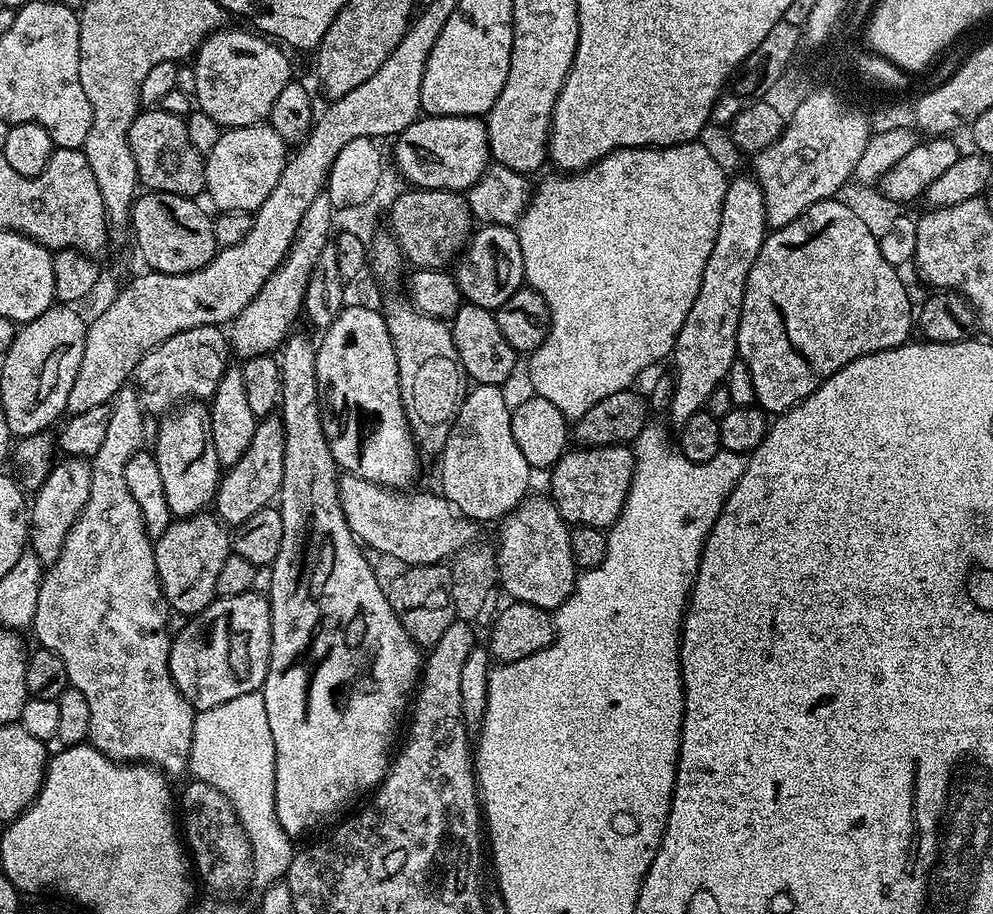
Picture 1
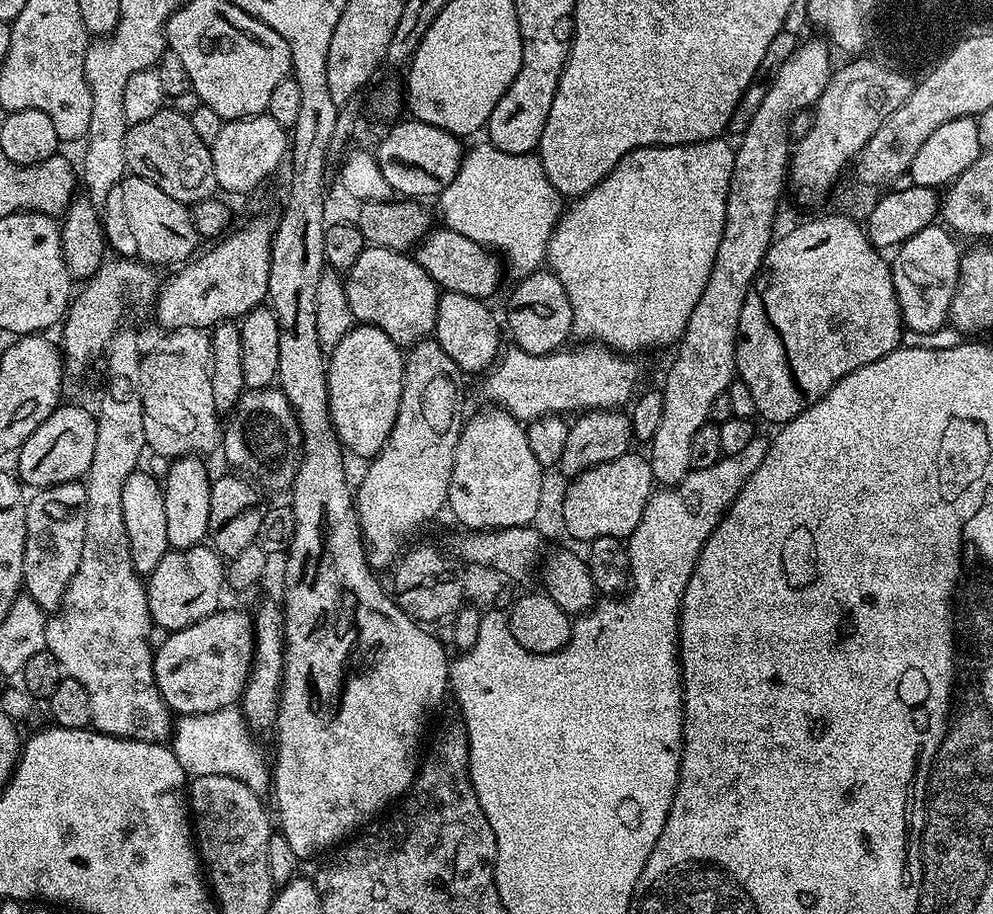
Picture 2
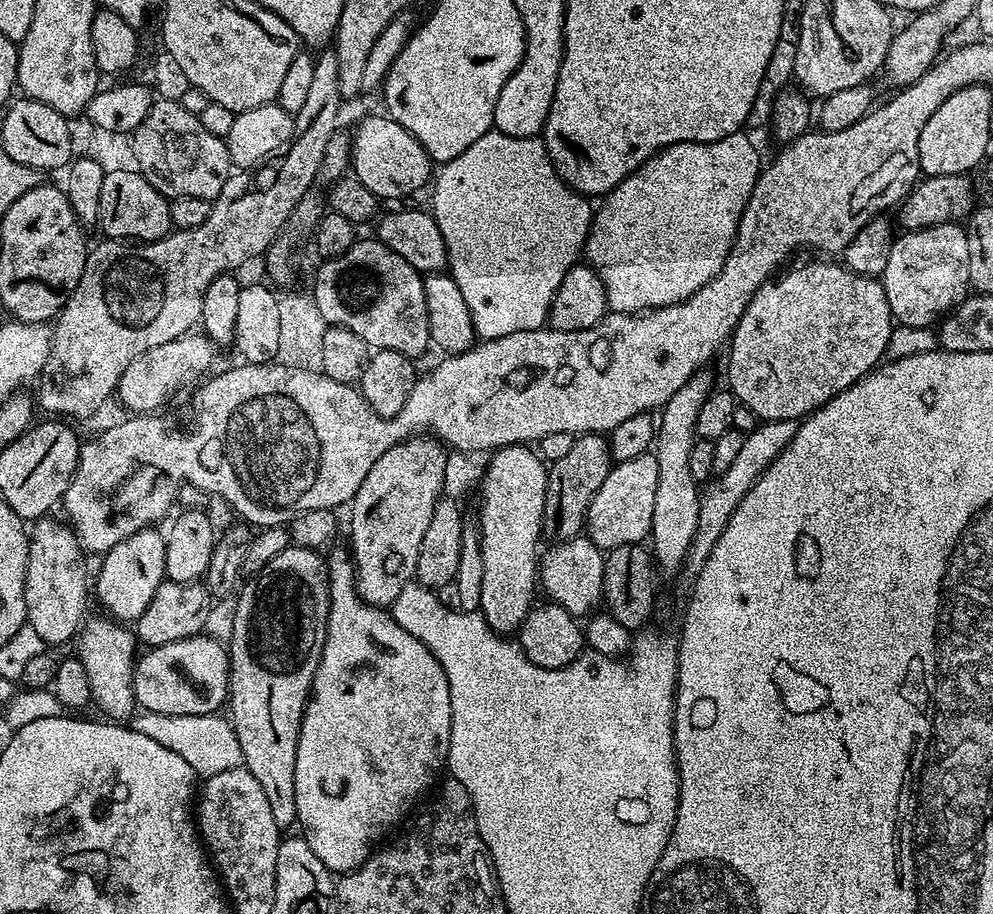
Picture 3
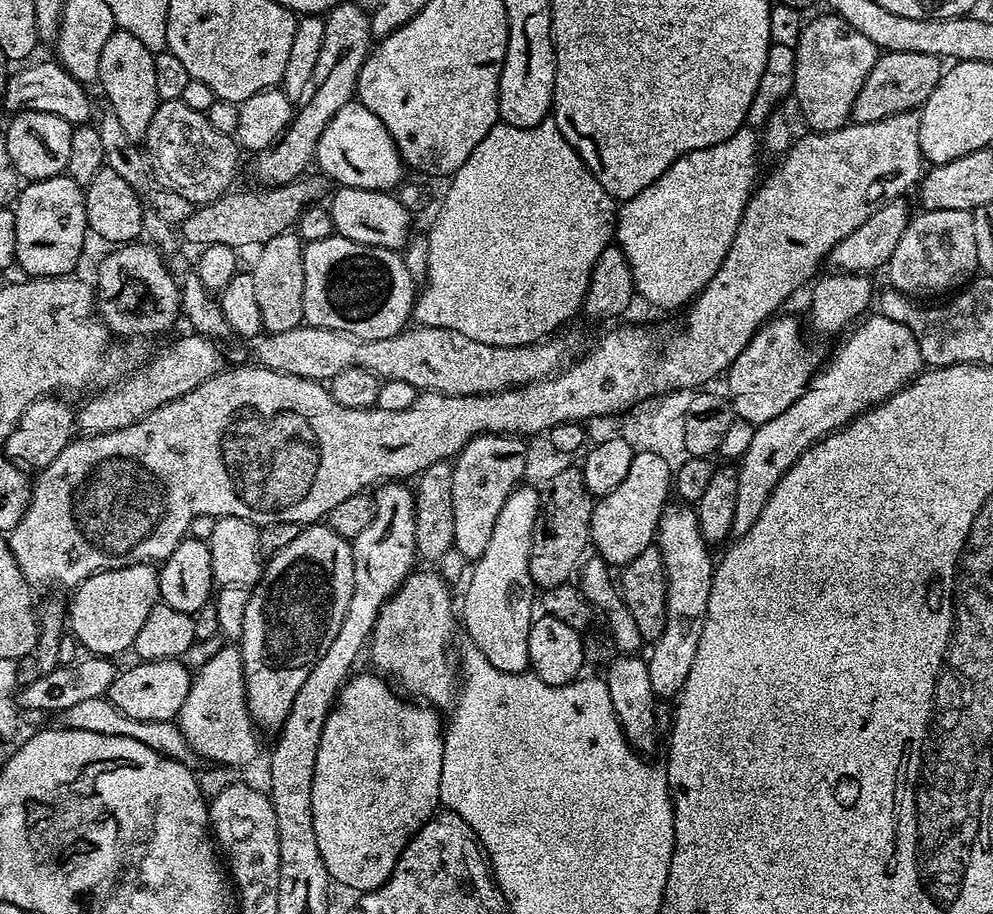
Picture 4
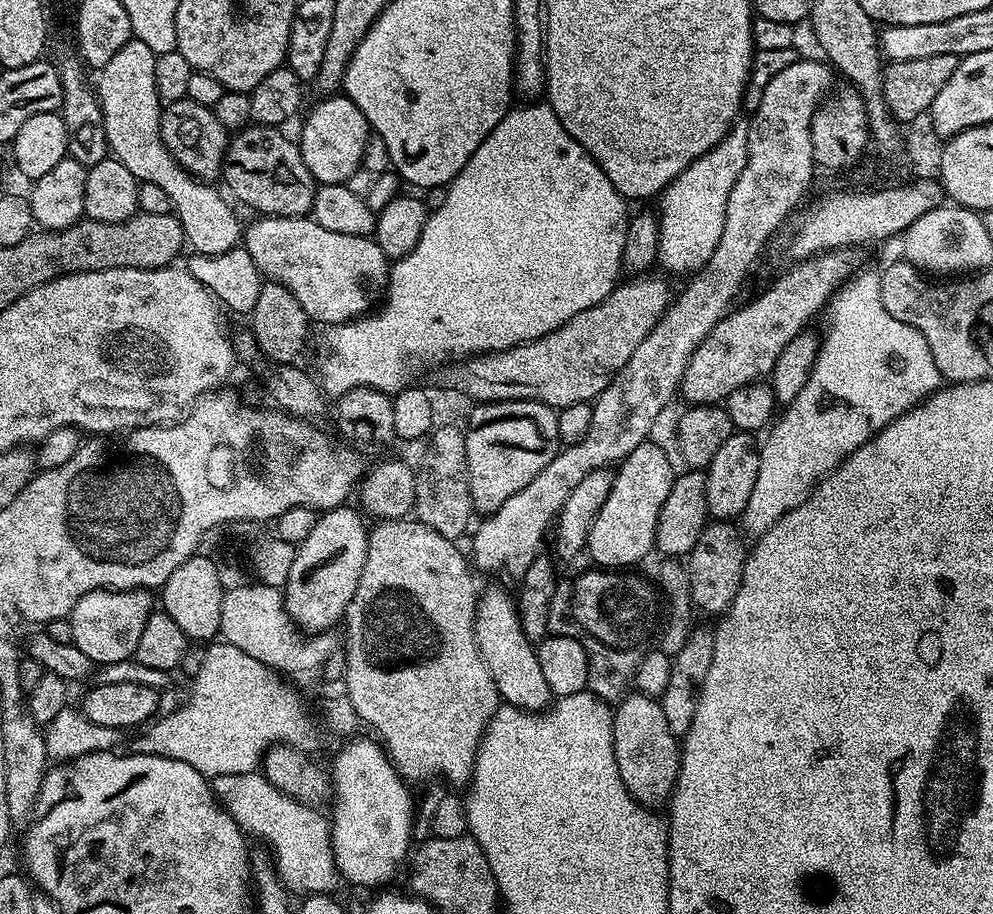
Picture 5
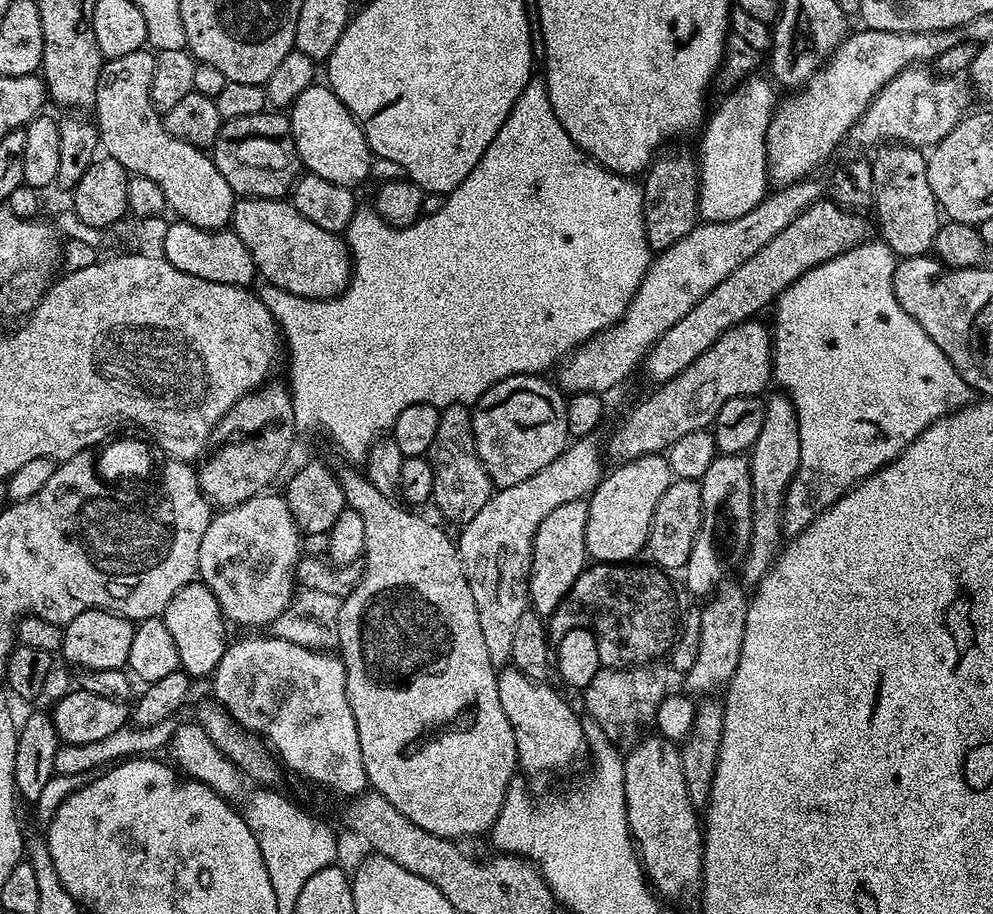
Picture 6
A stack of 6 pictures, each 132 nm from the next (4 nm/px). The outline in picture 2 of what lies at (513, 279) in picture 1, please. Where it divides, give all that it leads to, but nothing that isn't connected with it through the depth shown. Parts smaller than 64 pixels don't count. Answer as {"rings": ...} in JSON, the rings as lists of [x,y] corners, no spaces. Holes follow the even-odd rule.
{"rings":[[[447,226],[438,228],[429,231],[428,235],[415,245],[414,258],[418,266],[422,266],[426,274],[430,274],[437,288],[446,292],[470,294],[474,298],[487,301],[488,295],[500,288],[501,261],[495,255],[489,254],[478,242],[458,234],[452,228]]]}

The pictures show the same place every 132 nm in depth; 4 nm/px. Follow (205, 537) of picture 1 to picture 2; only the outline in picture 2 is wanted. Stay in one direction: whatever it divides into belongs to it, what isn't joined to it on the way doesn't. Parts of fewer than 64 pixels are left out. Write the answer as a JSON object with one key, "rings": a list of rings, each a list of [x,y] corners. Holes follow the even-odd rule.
{"rings":[[[204,542],[195,544],[192,548],[170,550],[162,558],[162,562],[158,562],[158,566],[154,566],[154,570],[147,573],[146,587],[148,609],[152,615],[152,623],[157,629],[164,628],[165,633],[170,633],[180,628],[189,628],[221,607],[220,591],[225,591],[226,588],[226,560]]]}

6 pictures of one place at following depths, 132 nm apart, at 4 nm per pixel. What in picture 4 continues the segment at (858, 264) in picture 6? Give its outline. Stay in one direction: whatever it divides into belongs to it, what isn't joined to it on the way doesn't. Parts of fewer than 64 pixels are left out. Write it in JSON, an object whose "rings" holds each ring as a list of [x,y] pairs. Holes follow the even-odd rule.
{"rings":[[[872,315],[861,319],[847,333],[848,341],[837,350],[836,357],[829,362],[828,368],[822,369],[821,372],[819,369],[818,374],[813,375],[808,389],[798,397],[794,406],[782,410],[782,414],[778,414],[778,418],[770,418],[770,422],[756,425],[750,447],[738,461],[740,473],[738,506],[734,506],[737,533],[743,534],[746,530],[750,530],[750,526],[754,526],[754,522],[758,522],[758,514],[762,514],[770,494],[778,486],[778,482],[786,474],[786,470],[790,470],[790,466],[794,466],[794,462],[798,462],[798,458],[806,449],[814,447],[824,436],[829,436],[832,432],[843,428],[855,416],[868,411],[869,408],[876,407],[886,398],[890,398],[899,388],[904,387],[915,376],[920,375],[924,359],[918,350],[918,342],[914,338],[914,334],[910,334],[910,330],[906,326],[902,326],[902,322],[890,322],[890,318],[885,316]]]}

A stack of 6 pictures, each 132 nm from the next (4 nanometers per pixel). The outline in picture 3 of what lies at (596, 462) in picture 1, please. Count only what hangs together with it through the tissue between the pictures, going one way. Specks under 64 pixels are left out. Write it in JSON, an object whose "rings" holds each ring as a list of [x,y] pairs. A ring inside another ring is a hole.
{"rings":[[[651,451],[633,460],[613,463],[606,482],[598,486],[598,494],[588,507],[586,535],[601,550],[638,544],[649,539],[654,518],[654,493],[658,491],[658,462]]]}

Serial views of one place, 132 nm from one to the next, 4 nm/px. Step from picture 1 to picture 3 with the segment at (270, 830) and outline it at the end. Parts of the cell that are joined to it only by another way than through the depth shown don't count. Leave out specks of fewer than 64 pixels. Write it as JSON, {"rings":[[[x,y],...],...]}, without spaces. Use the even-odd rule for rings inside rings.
{"rings":[[[137,711],[131,717],[130,726],[138,734],[146,734],[146,738],[154,738],[166,750],[174,750],[192,769],[197,777],[207,778],[214,774],[222,774],[222,770],[239,768],[243,765],[242,746],[238,746],[238,738],[234,734],[231,723],[223,720],[223,715],[191,716],[190,714],[154,714]]]}

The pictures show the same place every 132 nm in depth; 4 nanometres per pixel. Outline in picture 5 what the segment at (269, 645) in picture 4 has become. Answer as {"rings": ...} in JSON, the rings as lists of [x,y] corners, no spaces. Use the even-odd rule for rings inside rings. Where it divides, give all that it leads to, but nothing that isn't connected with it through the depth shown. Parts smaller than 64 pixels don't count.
{"rings":[[[348,507],[327,509],[293,554],[289,578],[282,587],[283,606],[300,630],[309,628],[308,632],[315,634],[335,629],[344,619],[350,598],[354,598],[358,578],[362,578],[369,529],[366,524],[364,528],[365,517],[355,507]]]}

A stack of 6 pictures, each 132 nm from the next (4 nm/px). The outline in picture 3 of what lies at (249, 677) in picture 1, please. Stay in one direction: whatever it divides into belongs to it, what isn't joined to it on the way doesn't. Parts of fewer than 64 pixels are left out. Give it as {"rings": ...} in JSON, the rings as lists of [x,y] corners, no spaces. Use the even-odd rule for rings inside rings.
{"rings":[[[201,634],[182,638],[178,642],[166,642],[157,648],[148,648],[137,659],[132,675],[132,689],[136,703],[145,712],[154,714],[190,714],[191,716],[210,716],[221,711],[228,699],[228,673],[230,671],[230,652],[223,643],[214,637]]]}

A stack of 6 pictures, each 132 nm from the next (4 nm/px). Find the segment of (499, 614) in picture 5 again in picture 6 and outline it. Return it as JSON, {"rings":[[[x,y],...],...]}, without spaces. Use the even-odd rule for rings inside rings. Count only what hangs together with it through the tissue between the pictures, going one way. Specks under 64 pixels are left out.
{"rings":[[[513,666],[499,669],[496,697],[502,702],[506,718],[514,730],[516,755],[521,769],[528,772],[556,772],[564,768],[580,751],[585,751],[584,724],[576,712],[544,682],[526,678]]]}

